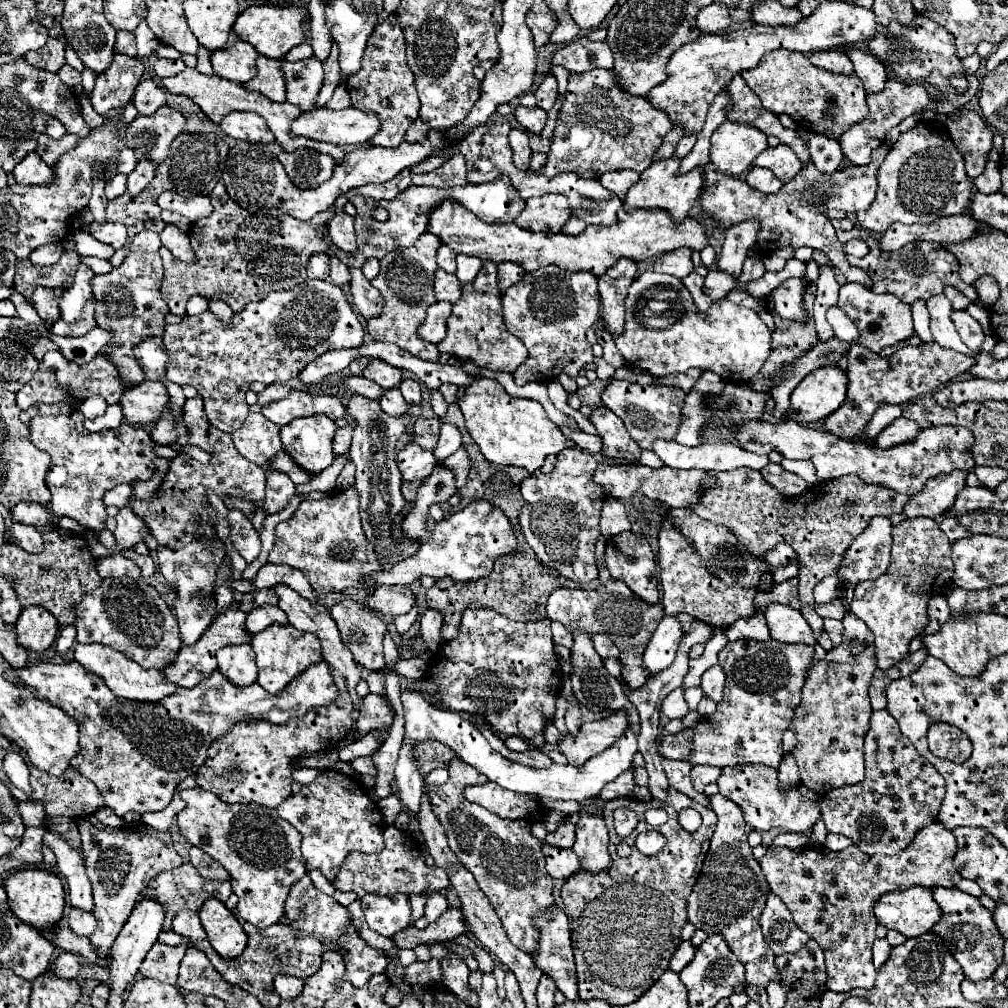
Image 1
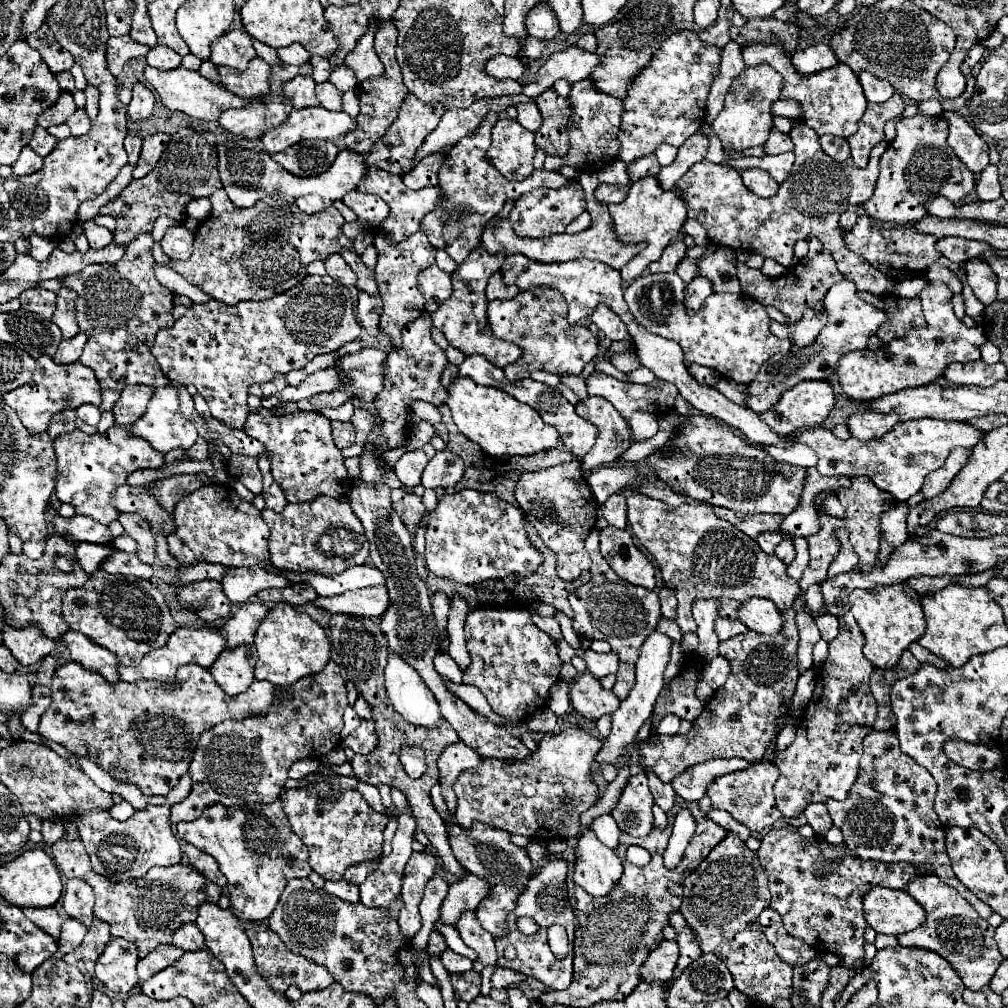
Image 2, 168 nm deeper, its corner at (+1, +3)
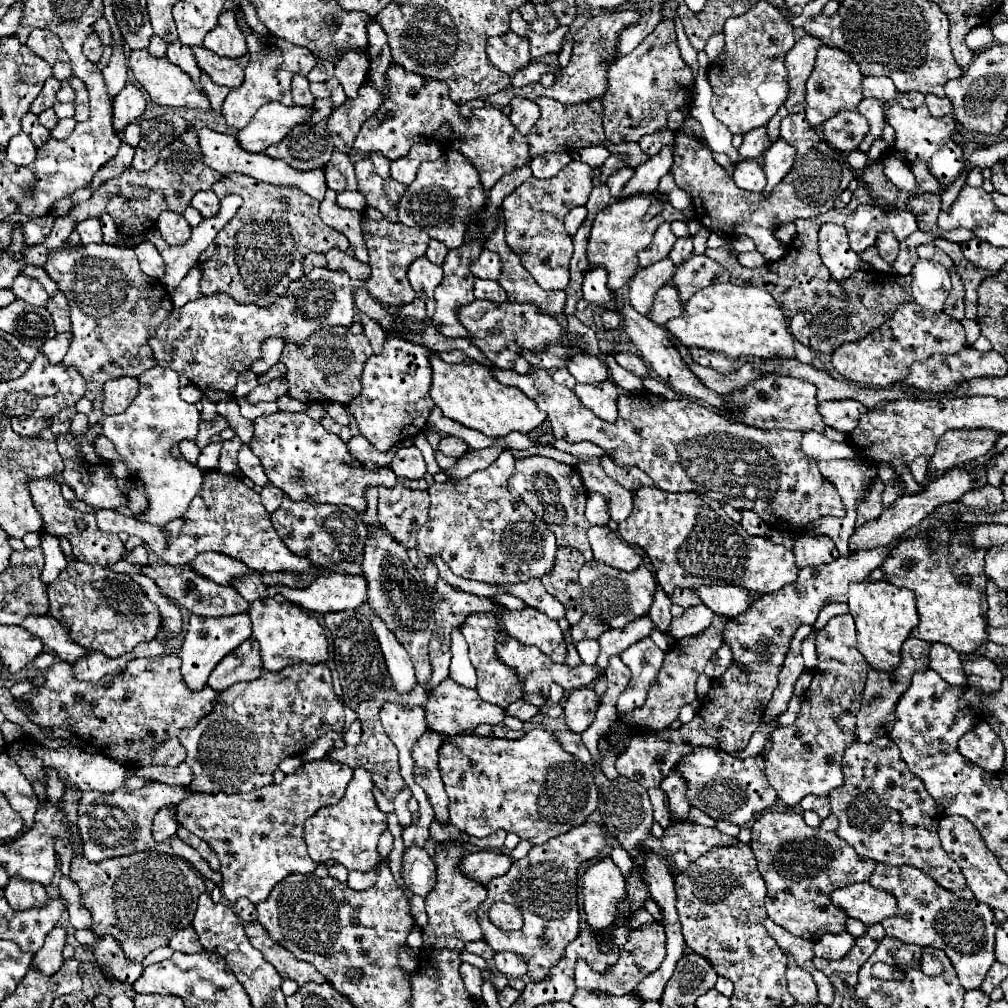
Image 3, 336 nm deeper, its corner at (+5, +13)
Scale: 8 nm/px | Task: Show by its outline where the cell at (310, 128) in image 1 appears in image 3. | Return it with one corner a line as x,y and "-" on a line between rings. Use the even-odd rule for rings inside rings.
280,103
264,105
250,123
236,133
236,141
248,153
262,153
266,147
280,143
294,125
304,123
314,107
286,107

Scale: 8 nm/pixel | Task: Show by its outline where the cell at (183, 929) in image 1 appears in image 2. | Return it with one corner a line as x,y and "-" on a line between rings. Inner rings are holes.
184,923
180,929
174,931
172,943
176,947
182,947
184,951
196,951
196,949
204,947
204,935
196,927
196,923

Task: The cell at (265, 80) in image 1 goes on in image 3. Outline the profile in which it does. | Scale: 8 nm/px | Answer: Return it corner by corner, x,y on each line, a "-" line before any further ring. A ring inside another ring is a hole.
192,47
192,53
200,71
206,73
216,85
226,85
230,89
242,85
244,67
248,65
248,55
228,59
228,57
218,57
216,53
204,47

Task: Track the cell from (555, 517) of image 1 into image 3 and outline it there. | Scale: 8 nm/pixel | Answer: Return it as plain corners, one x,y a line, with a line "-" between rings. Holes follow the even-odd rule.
540,455
516,459
516,469
512,477
508,479
508,491
514,497
522,499
548,525
548,529
554,531
558,539
558,547
564,547
564,545
576,547
586,561
592,561
590,543
586,539
586,531
590,525
584,517
586,489
578,473
574,471
574,467
558,463
548,457
540,457

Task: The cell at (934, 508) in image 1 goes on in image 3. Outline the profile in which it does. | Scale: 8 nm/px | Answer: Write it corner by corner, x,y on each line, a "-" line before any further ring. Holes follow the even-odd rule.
956,429
948,431
940,437
936,445
936,453
930,461
930,469
952,469
954,465
960,465
964,461
976,459
986,455
996,439
1000,437
994,429

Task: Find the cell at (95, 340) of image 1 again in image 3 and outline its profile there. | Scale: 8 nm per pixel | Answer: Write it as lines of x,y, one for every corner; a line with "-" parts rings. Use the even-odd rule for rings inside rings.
62,333
62,335
56,335
56,337
48,339
48,341
42,345
42,353
46,355
46,359
48,359
52,365
58,365
58,363
64,359
64,355
66,355
66,351
68,351
68,347
70,347
70,339
72,339
70,333

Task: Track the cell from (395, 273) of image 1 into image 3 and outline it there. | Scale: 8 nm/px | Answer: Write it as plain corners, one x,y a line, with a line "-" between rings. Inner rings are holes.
366,207
366,211
362,213
362,235
370,253
368,265
372,267
372,275
366,281
366,289
370,291
370,295
392,307
412,301
416,295
412,293
412,287
408,285
406,271
416,257
422,257
426,253
426,247
430,241
428,233
420,229
408,229
406,225
400,225
398,221
386,219
378,209

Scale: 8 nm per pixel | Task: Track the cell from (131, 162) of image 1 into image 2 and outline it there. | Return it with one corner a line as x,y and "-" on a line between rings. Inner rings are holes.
128,135
124,141
126,153
128,153
128,163
136,165
138,157
140,157
140,147
142,147
142,137
140,135

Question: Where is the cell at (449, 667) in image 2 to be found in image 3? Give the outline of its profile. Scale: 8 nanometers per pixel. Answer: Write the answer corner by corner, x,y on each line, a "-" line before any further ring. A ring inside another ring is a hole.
448,679
442,681
436,689
432,689
432,693
428,695
428,701
424,705
424,711
426,711
428,729
432,729
436,733
448,733
448,735
458,735
458,733
474,729
474,727
478,727
482,723
498,725
498,723
502,723
502,719
506,715
504,709
482,701
480,695
476,693
476,689
460,687
458,683
452,683

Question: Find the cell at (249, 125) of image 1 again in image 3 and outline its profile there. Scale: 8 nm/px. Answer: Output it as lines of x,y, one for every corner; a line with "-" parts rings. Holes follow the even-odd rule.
234,7
232,9
234,15
236,15
236,23
240,25
244,37
246,37
246,43
248,43
248,49
250,49
250,63
246,65
244,73
246,73
246,79
240,87
232,89
222,105
222,115
226,119
226,123
230,127
236,127
236,129
242,129
244,125
248,125
248,121
254,117
254,113
266,105
266,103
272,103
272,101
278,101
282,105
294,105
292,103
292,93
290,93
290,81
294,75
308,75
314,65
316,65
316,57
312,57
312,53
308,53
308,49
304,47
296,47
280,37
274,37
274,35
258,35
254,33
246,19
242,17
240,9

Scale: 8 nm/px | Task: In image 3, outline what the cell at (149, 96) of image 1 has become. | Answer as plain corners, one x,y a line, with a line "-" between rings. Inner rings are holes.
126,85
114,99
112,99
112,125
116,135
124,131
128,123
134,123
146,109
146,99
138,87

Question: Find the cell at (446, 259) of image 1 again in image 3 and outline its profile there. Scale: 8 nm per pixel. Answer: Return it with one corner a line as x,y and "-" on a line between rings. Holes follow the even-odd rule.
430,239
430,243
428,243
428,251
426,251
426,257
428,257
432,263
442,265
442,263
444,263
446,253
448,253
448,249
442,245
442,241

